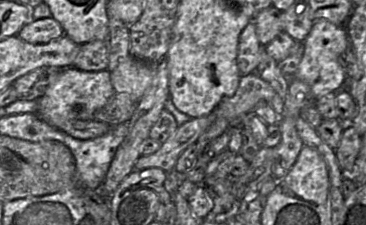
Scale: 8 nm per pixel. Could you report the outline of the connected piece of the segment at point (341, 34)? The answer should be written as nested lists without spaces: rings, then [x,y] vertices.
[[[325,19],[315,20],[303,45],[303,57],[294,77],[308,84],[315,98],[342,89],[347,81],[345,53],[348,34],[345,26],[333,24]]]

